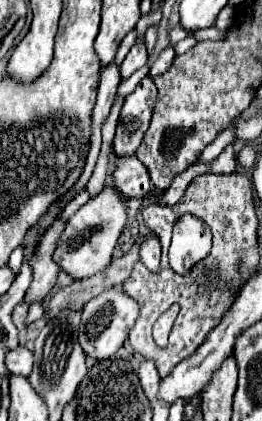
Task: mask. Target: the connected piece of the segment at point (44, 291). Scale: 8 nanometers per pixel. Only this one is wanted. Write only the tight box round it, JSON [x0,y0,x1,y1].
[23,220,65,306]

